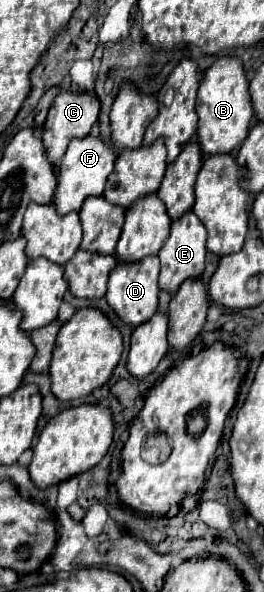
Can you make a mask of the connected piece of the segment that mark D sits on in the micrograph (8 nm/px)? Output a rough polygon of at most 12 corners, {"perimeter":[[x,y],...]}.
{"perimeter":[[159,258],[121,262],[107,302],[127,324],[157,312]]}

